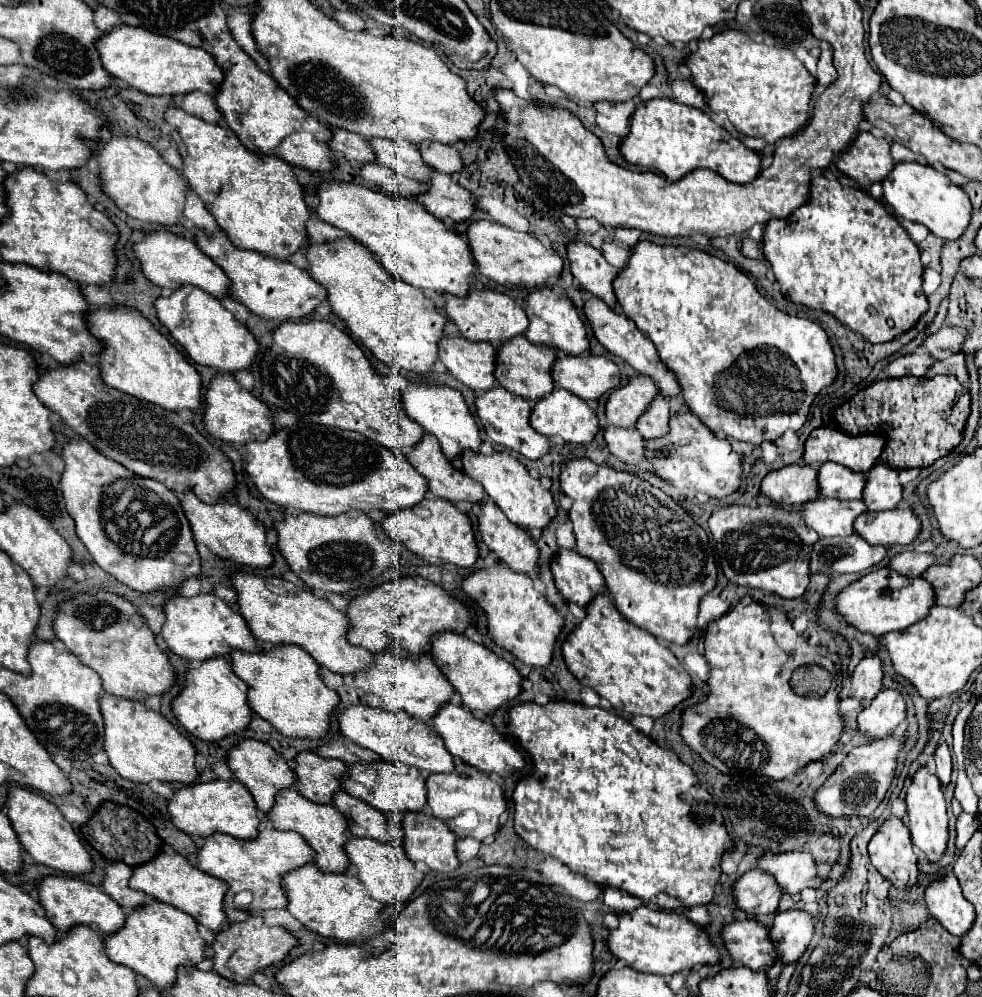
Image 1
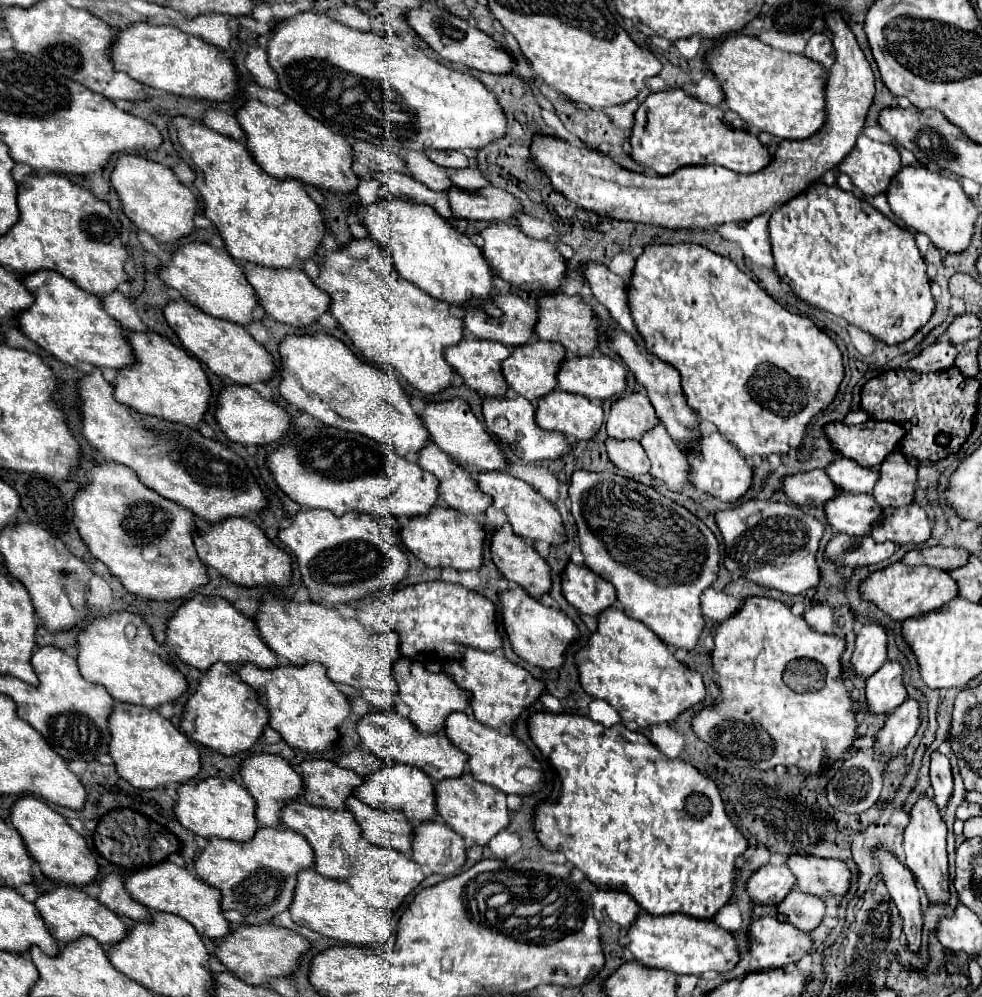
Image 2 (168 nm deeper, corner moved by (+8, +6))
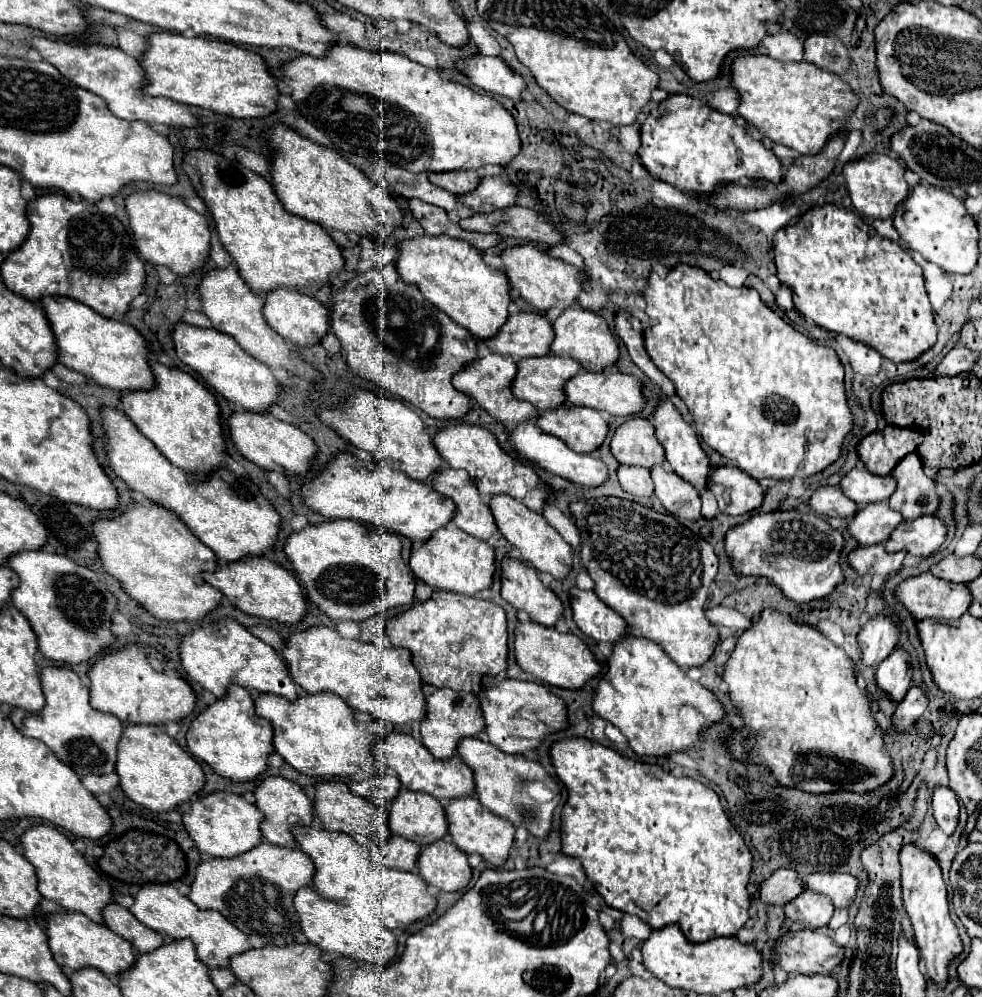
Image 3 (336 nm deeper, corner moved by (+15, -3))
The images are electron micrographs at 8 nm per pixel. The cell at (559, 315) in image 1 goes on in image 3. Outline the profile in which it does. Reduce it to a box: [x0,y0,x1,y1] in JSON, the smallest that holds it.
[551,306,619,372]

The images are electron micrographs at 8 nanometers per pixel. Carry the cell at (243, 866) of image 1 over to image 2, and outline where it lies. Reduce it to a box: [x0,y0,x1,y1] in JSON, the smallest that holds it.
[194,827,314,923]

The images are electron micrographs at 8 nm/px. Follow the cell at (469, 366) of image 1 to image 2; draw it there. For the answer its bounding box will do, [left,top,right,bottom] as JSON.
[444,339,510,399]

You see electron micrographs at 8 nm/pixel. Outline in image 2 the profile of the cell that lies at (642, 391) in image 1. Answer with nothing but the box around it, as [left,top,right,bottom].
[606,393,660,441]

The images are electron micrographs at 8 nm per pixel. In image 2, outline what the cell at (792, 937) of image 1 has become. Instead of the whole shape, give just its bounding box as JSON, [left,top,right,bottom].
[778,889,826,931]

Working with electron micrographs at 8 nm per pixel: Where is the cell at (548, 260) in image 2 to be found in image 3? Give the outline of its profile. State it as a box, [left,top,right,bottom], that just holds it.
[501,244,581,310]

